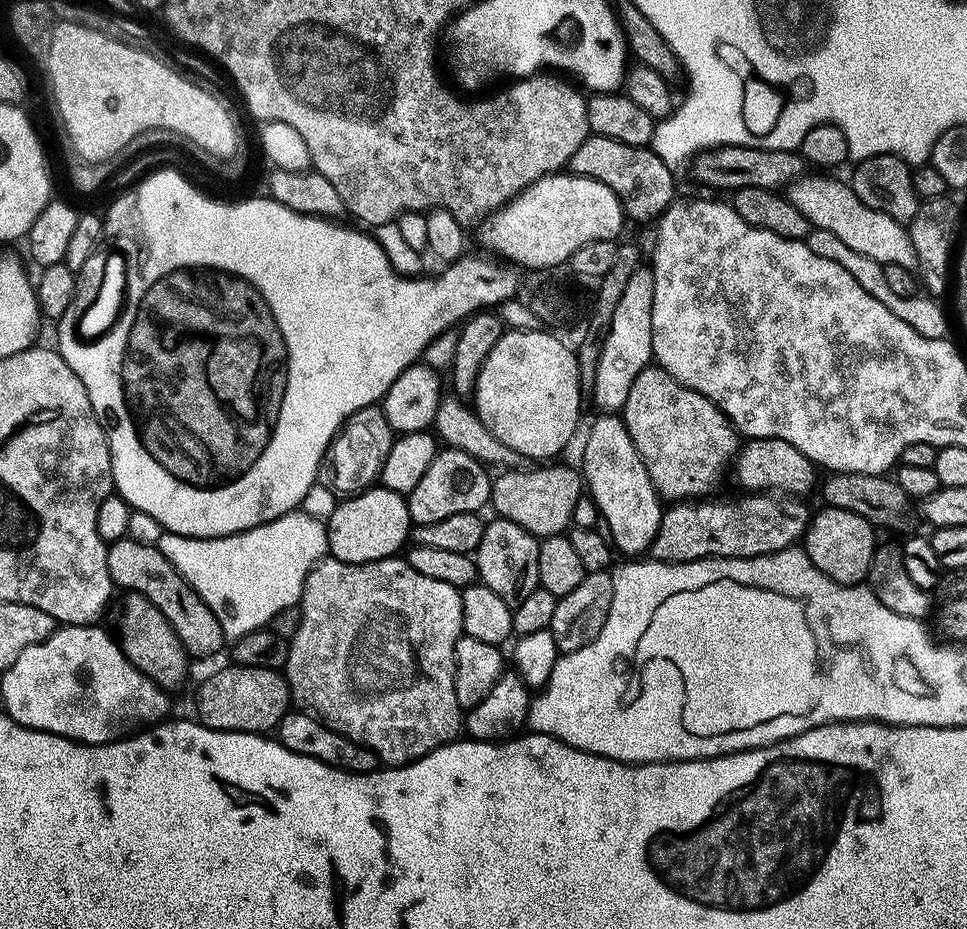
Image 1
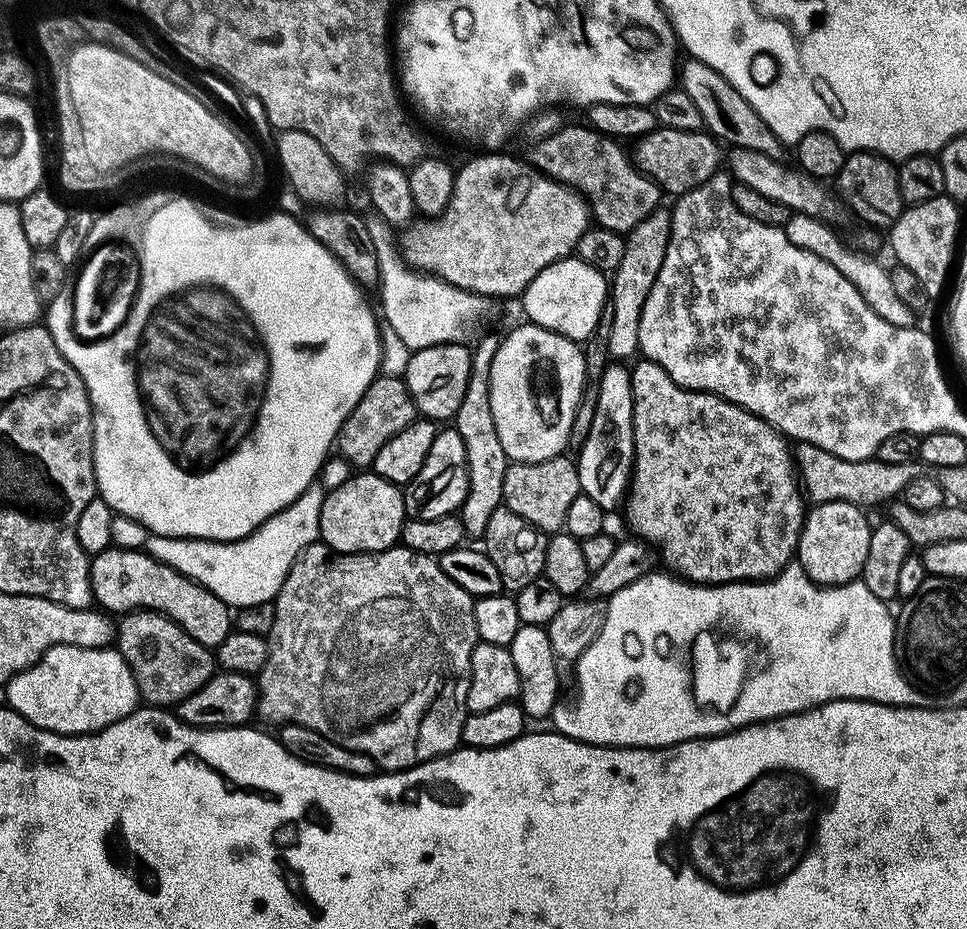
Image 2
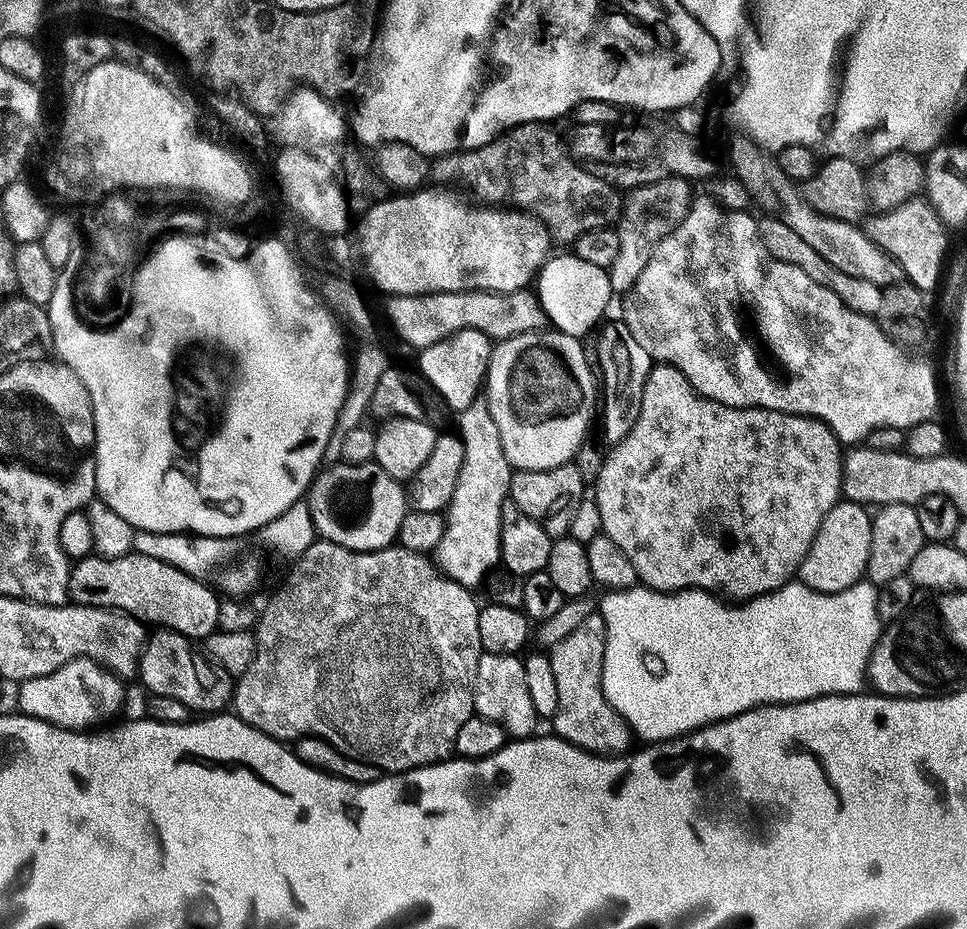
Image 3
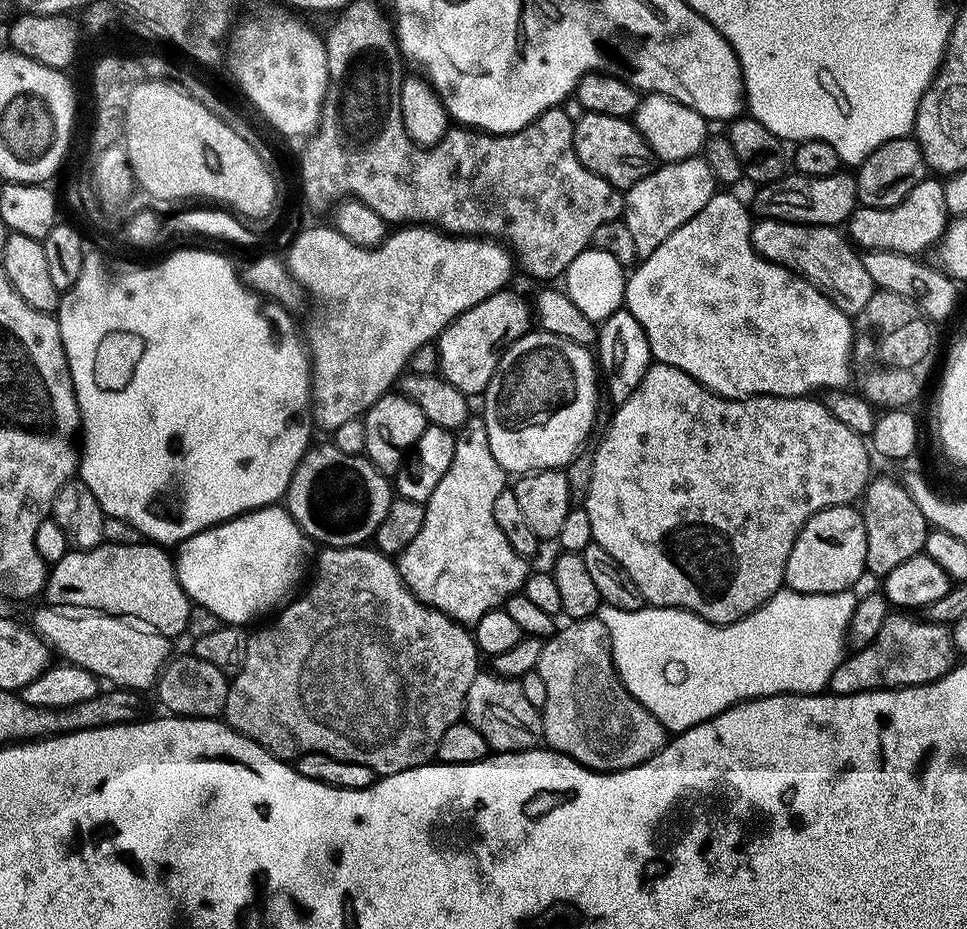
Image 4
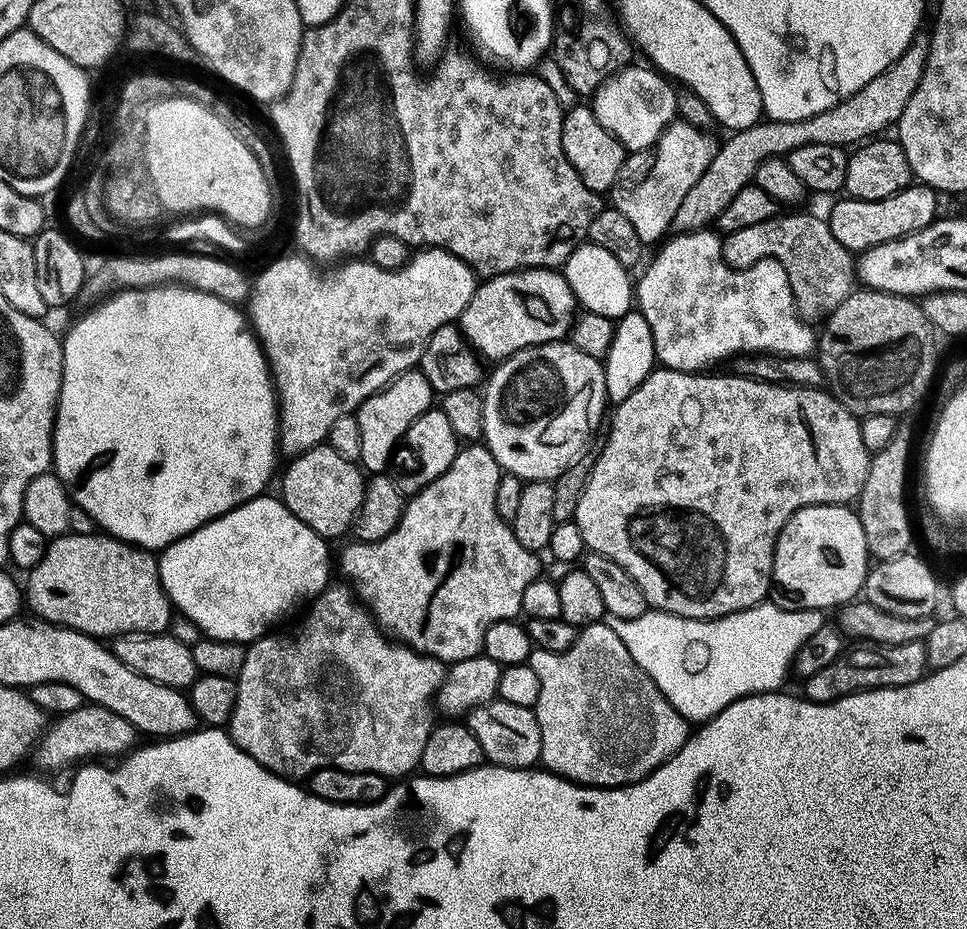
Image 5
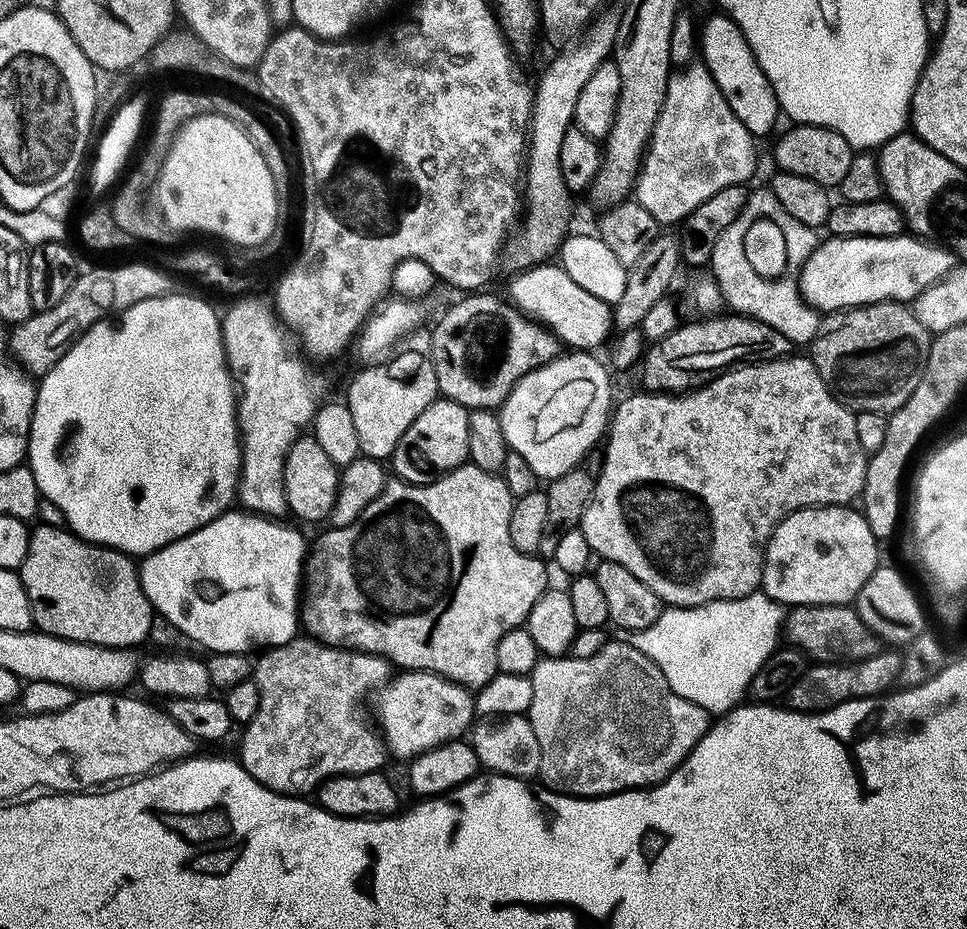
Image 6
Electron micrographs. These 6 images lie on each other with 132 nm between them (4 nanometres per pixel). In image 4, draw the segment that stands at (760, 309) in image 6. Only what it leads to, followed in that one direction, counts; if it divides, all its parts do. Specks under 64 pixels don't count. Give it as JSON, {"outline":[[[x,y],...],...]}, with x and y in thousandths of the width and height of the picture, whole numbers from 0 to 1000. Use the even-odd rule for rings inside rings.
{"outline":[[[786,235],[778,242],[778,263],[788,279],[807,284],[838,302],[859,322],[861,319],[865,322],[863,330],[870,332],[879,342],[888,340],[896,325],[900,325],[900,321],[908,313],[900,295],[896,295],[896,286],[891,286],[890,272],[882,266],[868,244],[855,241],[818,241]]]}

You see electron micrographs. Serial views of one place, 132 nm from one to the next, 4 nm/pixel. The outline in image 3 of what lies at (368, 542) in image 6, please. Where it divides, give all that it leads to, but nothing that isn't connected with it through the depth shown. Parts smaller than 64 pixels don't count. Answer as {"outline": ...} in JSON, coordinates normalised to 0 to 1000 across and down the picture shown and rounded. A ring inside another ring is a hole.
{"outline":[[[493,428],[488,432],[482,441],[474,445],[474,452],[474,468],[478,476],[478,504],[474,506],[474,519],[461,548],[459,574],[457,583],[453,583],[451,589],[449,606],[464,624],[474,626],[479,633],[492,635],[517,607],[517,546],[521,538],[526,537],[527,515],[532,505],[519,484],[519,471],[515,471],[515,457],[507,446],[504,429]]]}

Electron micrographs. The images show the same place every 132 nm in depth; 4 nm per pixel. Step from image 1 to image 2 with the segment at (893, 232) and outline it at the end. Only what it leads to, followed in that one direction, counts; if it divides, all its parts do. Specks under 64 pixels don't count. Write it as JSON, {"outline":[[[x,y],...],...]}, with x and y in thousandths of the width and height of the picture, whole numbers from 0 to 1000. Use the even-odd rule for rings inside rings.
{"outline":[[[757,159],[751,168],[751,181],[757,184],[757,194],[763,198],[776,200],[776,205],[784,205],[788,213],[798,216],[799,221],[815,224],[816,229],[828,228],[838,230],[842,235],[853,239],[863,238],[870,221],[866,212],[855,207],[853,199],[847,194],[841,194],[839,189],[831,188],[826,181],[816,179],[814,175],[796,170],[792,166],[784,166],[784,161],[771,161],[770,159]]]}

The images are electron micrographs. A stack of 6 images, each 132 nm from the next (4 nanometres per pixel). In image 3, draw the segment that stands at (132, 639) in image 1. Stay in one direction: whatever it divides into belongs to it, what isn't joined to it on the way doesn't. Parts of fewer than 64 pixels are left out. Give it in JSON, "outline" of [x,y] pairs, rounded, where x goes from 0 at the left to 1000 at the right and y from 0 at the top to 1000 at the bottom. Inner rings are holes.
{"outline":[[[168,676],[157,681],[150,688],[149,698],[145,701],[144,735],[148,736],[154,745],[168,747],[172,751],[184,751],[200,767],[203,769],[228,769],[240,757],[240,743],[242,730],[234,726],[234,721],[223,718],[210,701],[205,700],[200,690],[194,689],[188,682],[178,680],[175,676]]]}

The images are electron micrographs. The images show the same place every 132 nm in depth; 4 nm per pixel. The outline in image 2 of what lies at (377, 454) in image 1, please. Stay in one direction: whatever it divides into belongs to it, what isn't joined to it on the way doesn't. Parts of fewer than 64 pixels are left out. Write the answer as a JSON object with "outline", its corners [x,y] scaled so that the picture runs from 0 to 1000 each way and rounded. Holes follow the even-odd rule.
{"outline":[[[390,404],[378,424],[370,428],[370,437],[362,441],[358,454],[354,454],[352,466],[347,469],[346,485],[368,506],[384,505],[391,484],[395,484],[395,480],[399,480],[399,476],[403,476],[407,467],[420,463],[420,459],[424,459],[432,448],[430,435],[417,408],[413,404],[397,404]]]}

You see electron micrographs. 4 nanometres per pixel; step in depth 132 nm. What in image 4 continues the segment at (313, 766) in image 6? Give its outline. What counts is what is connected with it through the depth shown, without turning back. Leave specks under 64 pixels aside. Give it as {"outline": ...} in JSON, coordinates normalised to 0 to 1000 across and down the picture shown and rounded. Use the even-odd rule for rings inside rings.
{"outline":[[[336,589],[332,594],[335,595],[328,603],[326,600],[325,603],[327,621],[324,622],[323,630],[315,635],[314,642],[308,643],[303,650],[295,649],[284,660],[284,662],[286,661],[285,667],[279,668],[274,676],[267,677],[265,681],[262,679],[257,684],[254,695],[254,713],[248,722],[239,729],[231,774],[237,784],[242,784],[252,792],[257,792],[260,797],[270,801],[280,814],[285,814],[295,820],[305,819],[306,815],[312,812],[332,809],[341,812],[341,816],[350,816],[354,820],[374,820],[378,825],[383,825],[383,829],[387,829],[393,835],[412,833],[416,829],[424,829],[444,821],[451,813],[453,799],[457,799],[457,790],[461,790],[464,781],[477,778],[482,756],[482,743],[486,743],[486,734],[490,734],[493,722],[497,718],[497,707],[494,705],[489,681],[481,673],[464,665],[459,659],[454,659],[452,654],[447,654],[443,650],[437,650],[414,625],[411,604],[406,600],[389,593],[388,589]]]}

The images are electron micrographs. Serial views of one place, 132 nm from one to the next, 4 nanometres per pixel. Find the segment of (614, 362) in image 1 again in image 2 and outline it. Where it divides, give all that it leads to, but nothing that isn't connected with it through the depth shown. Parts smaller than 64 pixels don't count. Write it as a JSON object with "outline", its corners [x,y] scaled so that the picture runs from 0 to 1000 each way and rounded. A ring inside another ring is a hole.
{"outline":[[[687,222],[673,228],[647,252],[647,273],[643,273],[643,283],[631,297],[631,329],[635,334],[635,347],[631,347],[629,381],[634,389],[645,390],[648,383],[659,382],[662,372],[660,347],[664,342],[664,329],[668,329],[668,321],[672,316],[672,308],[676,308],[676,299],[680,299],[680,291],[685,291],[693,255],[695,230]]]}

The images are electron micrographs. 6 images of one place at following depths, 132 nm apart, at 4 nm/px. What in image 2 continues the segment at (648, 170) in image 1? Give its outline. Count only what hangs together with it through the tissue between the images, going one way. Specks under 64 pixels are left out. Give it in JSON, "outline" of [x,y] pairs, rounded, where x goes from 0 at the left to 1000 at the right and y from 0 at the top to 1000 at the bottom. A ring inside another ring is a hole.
{"outline":[[[603,132],[581,136],[573,144],[557,147],[550,159],[548,175],[568,194],[596,203],[610,221],[610,233],[622,245],[648,252],[666,235],[684,223],[685,205],[654,175],[646,156],[632,151]]]}

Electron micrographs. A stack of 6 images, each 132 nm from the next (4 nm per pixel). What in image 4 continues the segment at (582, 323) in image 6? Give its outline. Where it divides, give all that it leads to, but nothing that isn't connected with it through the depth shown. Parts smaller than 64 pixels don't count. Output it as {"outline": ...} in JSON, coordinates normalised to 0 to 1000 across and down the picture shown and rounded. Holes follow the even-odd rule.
{"outline":[[[521,311],[492,330],[472,340],[453,363],[453,400],[483,426],[497,425],[505,418],[520,379],[550,351],[549,328],[529,312]]]}

